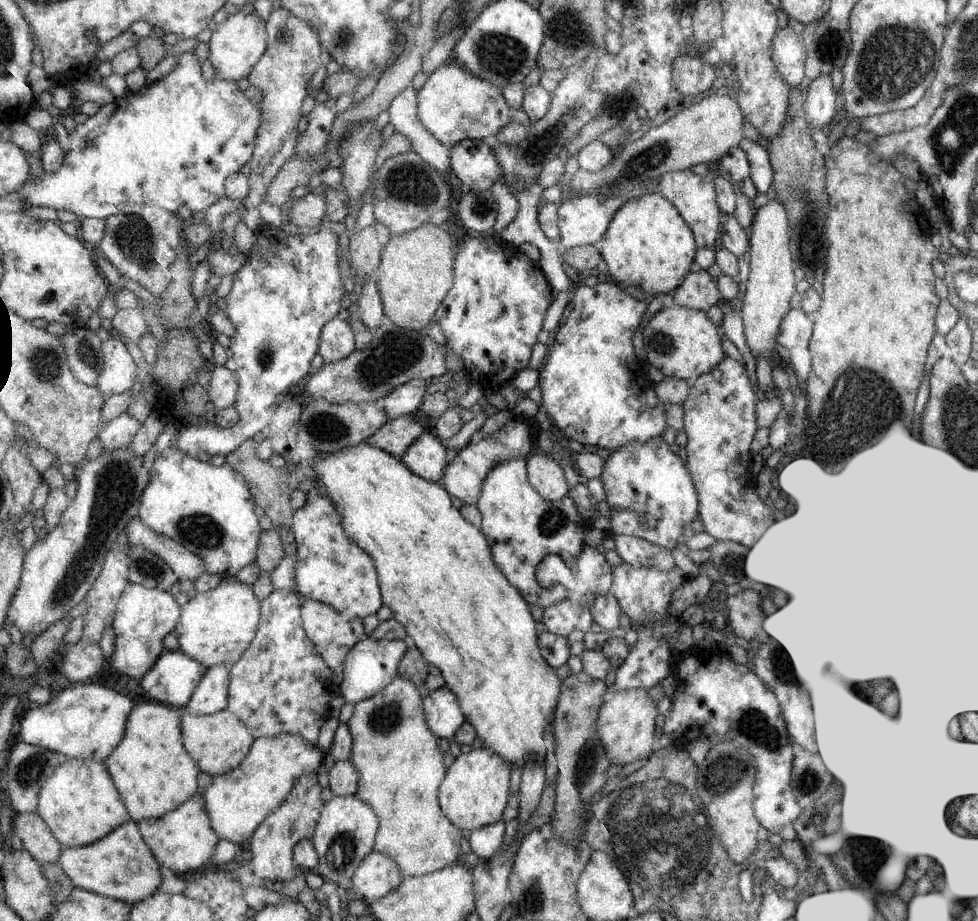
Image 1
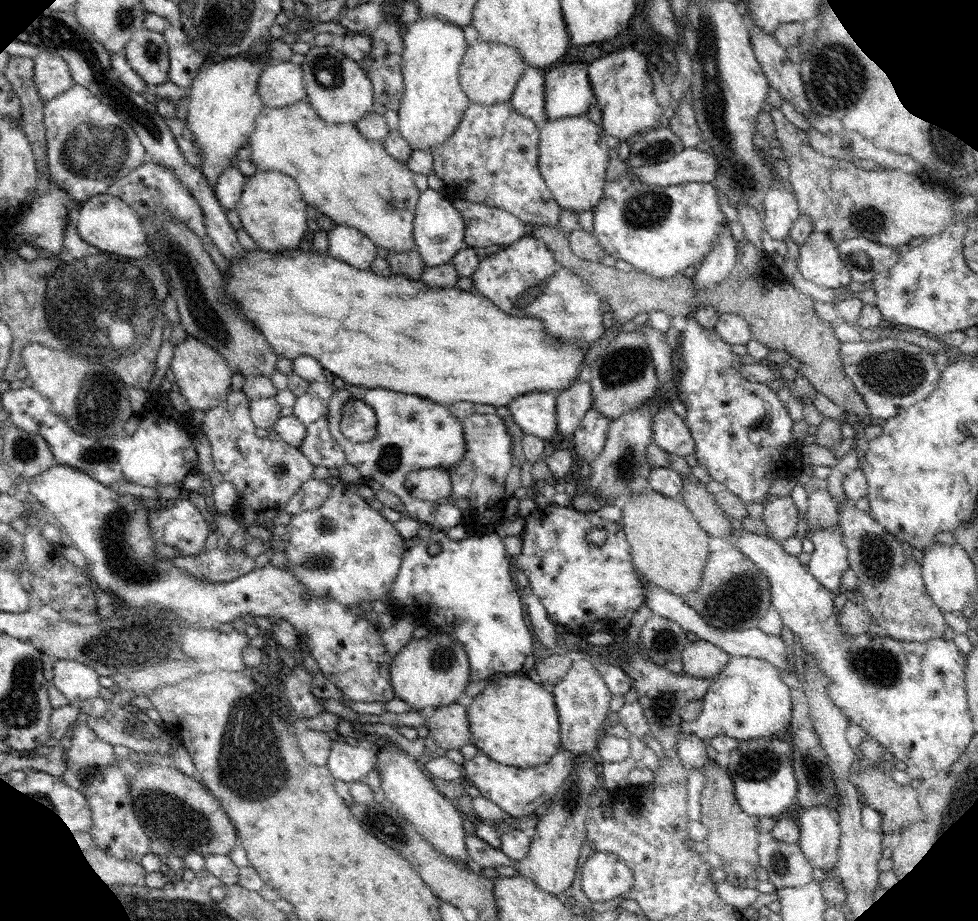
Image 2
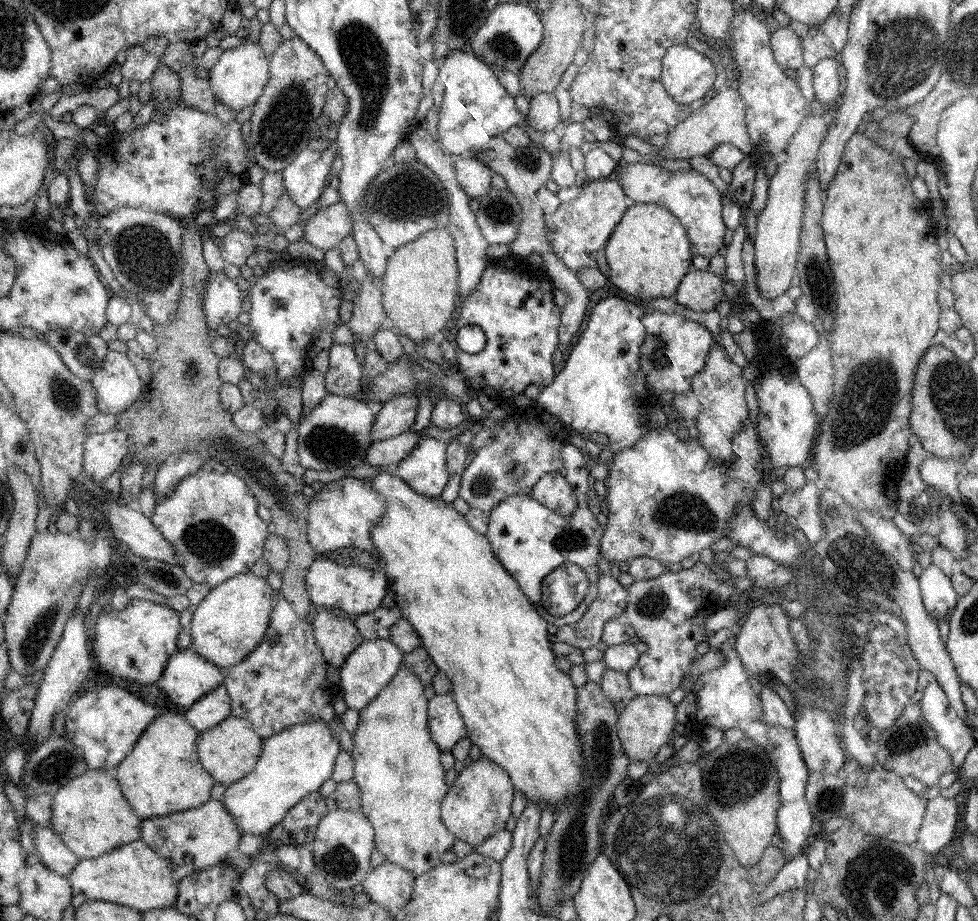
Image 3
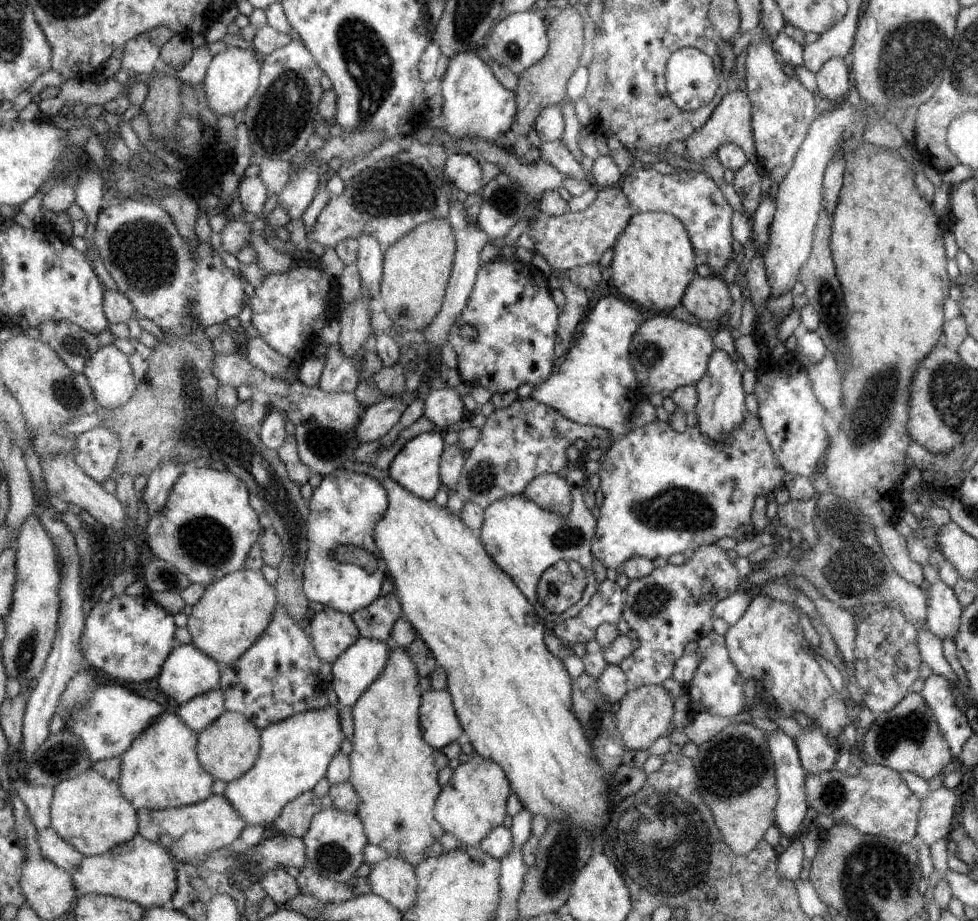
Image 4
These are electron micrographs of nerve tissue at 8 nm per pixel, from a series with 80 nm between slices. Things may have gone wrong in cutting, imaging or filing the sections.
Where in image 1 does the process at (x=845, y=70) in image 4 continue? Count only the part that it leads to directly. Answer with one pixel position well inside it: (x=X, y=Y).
(x=821, y=99)

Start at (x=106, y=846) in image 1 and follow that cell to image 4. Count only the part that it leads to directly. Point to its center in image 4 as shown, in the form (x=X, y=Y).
(x=141, y=871)

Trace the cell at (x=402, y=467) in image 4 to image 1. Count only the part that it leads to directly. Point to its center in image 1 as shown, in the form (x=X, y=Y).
(x=430, y=458)

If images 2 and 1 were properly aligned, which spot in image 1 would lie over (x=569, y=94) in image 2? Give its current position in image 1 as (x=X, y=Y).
(x=181, y=674)

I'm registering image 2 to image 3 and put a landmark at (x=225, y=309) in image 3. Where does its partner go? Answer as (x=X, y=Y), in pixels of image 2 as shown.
(x=792, y=388)

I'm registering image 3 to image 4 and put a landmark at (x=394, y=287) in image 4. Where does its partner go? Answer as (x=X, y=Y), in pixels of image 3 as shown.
(x=399, y=293)

